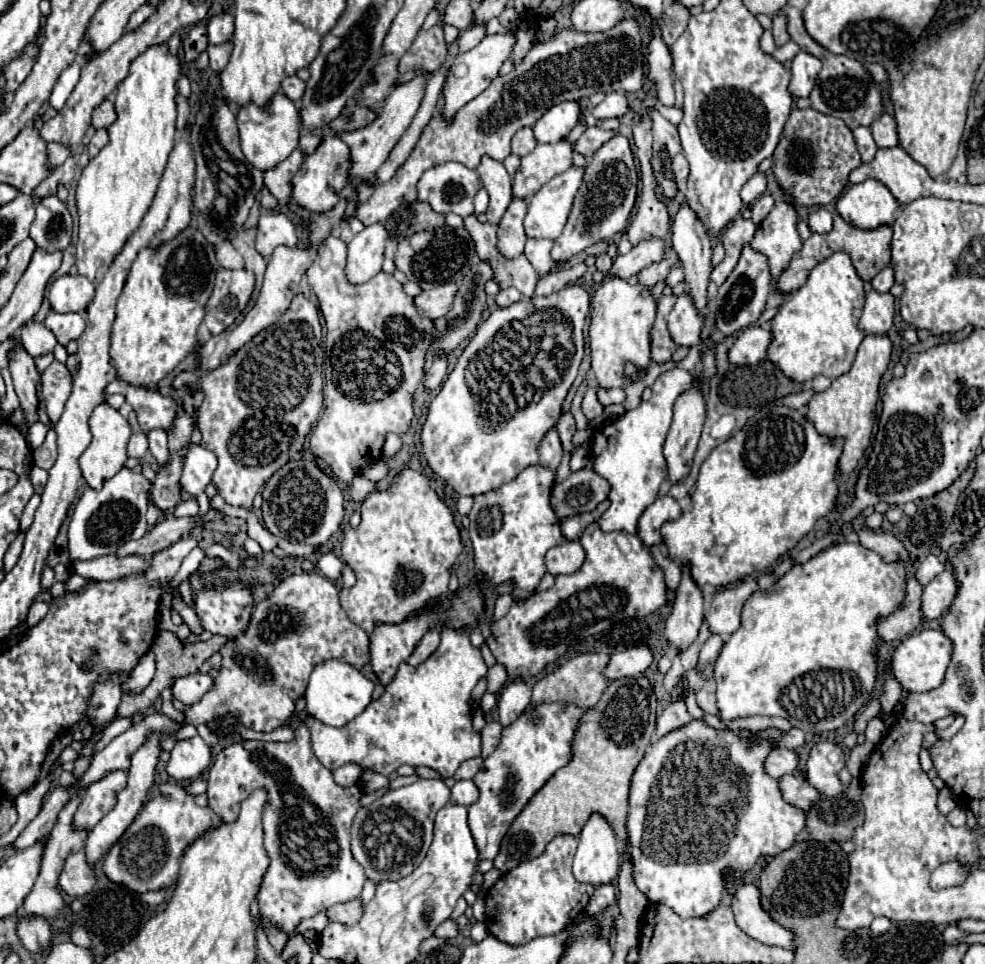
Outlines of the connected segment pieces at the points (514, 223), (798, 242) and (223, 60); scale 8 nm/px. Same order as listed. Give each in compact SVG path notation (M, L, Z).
M513 199L513 203L509 205L509 209L505 211L499 229L497 229L497 237L499 237L499 249L503 253L503 257L519 257L523 253L525 247L525 227L523 227L523 219L527 213L527 199L525 201L517 201Z
M787 199L777 201L771 213L759 223L755 237L751 239L753 249L757 249L769 261L773 293L779 297L785 297L785 293L777 289L777 277L781 277L781 273L789 267L793 253L797 253L797 249L803 245L803 239L797 233L797 221L797 207Z
M231 41L223 43L223 45L217 45L217 47L207 47L207 53L209 53L209 67L213 73L221 73L229 59L231 59L231 51L233 51L233 45Z

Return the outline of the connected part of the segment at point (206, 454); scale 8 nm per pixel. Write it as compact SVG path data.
M189 445L181 487L197 499L199 515L203 515L209 507L209 497L205 495L205 487L211 483L213 469L217 469L215 453L209 449L203 449L201 445Z

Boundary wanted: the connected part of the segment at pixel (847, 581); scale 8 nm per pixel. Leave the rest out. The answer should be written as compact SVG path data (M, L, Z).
M835 543L815 557L811 557L805 565L797 565L791 571L785 573L771 589L767 591L755 591L749 601L743 607L741 613L741 627L731 635L731 639L723 645L721 655L715 661L715 681L717 681L717 707L723 719L737 719L737 717L749 717L749 715L767 715L767 717L783 717L793 727L803 731L837 731L843 727L849 719L855 717L855 713L861 709L861 705L867 705L871 699L875 681L877 681L877 645L881 643L881 637L877 637L877 621L881 617L889 617L897 605L901 605L901 597L905 597L905 561L893 561L885 563L879 553L873 553L859 543Z

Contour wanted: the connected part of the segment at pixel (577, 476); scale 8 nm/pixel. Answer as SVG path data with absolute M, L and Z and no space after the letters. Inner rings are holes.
M581 469L571 473L565 481L555 483L551 495L551 507L559 519L593 511L609 495L609 481L605 481L593 469Z

